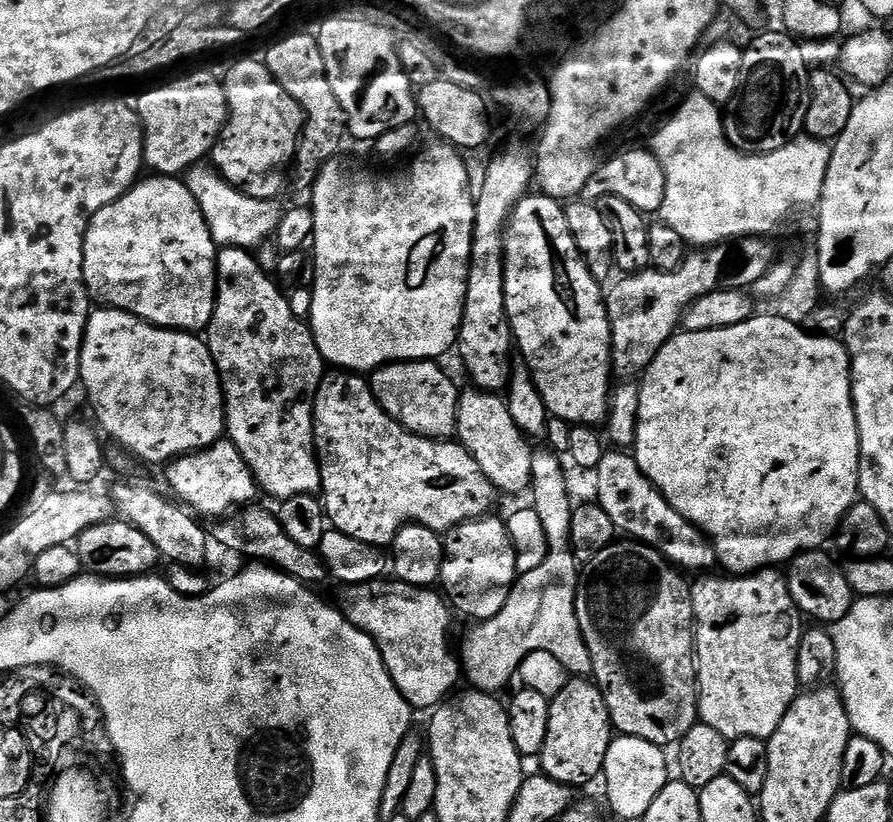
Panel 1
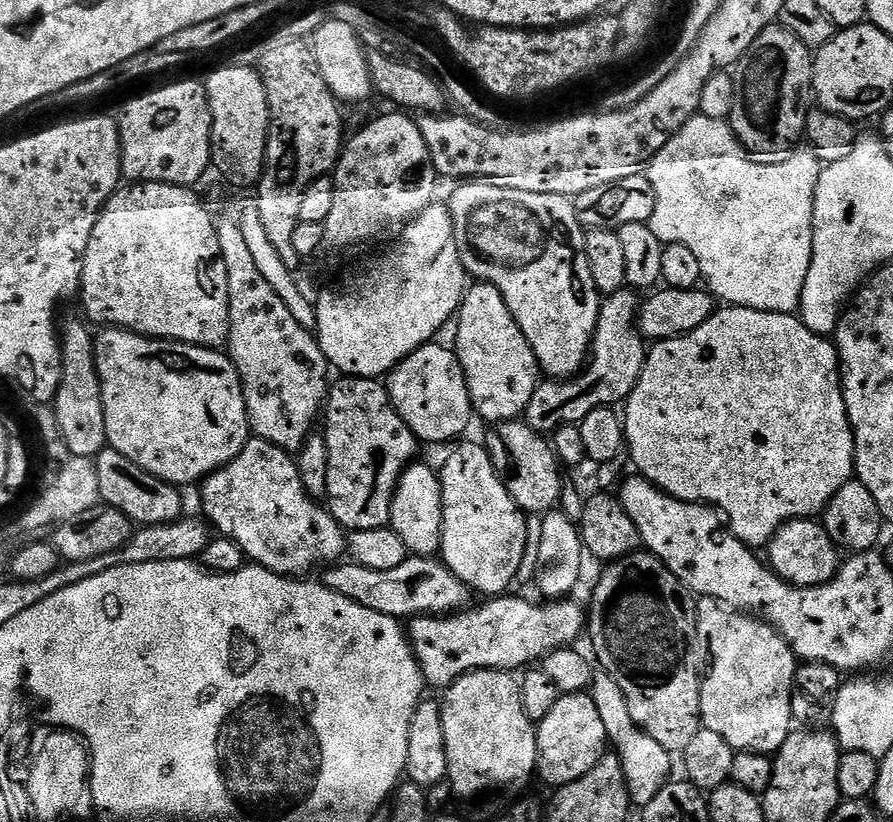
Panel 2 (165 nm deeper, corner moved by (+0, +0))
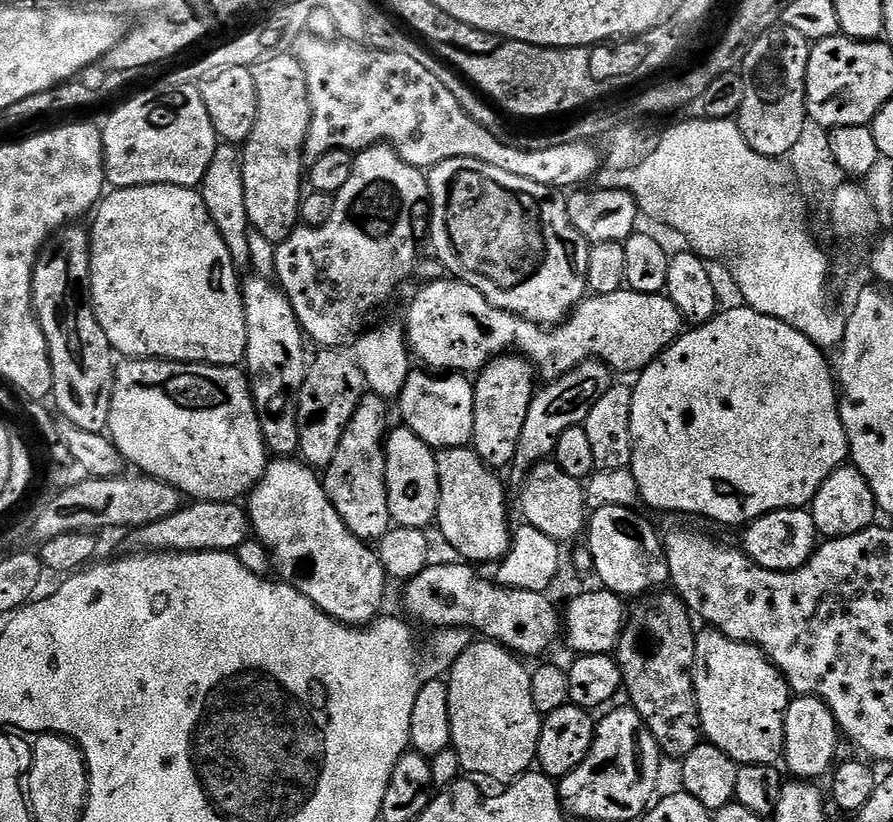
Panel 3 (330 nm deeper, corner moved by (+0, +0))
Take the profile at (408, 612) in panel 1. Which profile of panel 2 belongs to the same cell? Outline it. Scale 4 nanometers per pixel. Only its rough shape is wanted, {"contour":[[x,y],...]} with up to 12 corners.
{"contour":[[505,594],[407,625],[429,689],[575,645],[586,612]]}

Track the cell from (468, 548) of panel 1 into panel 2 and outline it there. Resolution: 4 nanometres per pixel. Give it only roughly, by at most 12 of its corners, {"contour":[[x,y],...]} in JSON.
{"contour":[[487,447],[439,469],[442,563],[473,593],[505,595],[529,517]]}

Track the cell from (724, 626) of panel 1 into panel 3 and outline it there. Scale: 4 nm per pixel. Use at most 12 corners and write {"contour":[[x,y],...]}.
{"contour":[[696,633],[707,743],[737,765],[784,754],[787,679],[764,649]]}

